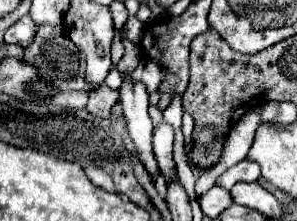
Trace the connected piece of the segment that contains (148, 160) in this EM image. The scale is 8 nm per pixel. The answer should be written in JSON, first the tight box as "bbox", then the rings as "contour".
{"bbox":[119,73,157,177],"contour":[[[121,73],[123,83],[119,87],[121,93],[121,105],[123,115],[127,119],[127,131],[137,147],[141,163],[147,167],[147,171],[155,177],[157,175],[157,161],[153,155],[153,143],[151,143],[151,117],[147,113],[149,107],[149,93],[143,81],[135,81],[131,73]]]}

